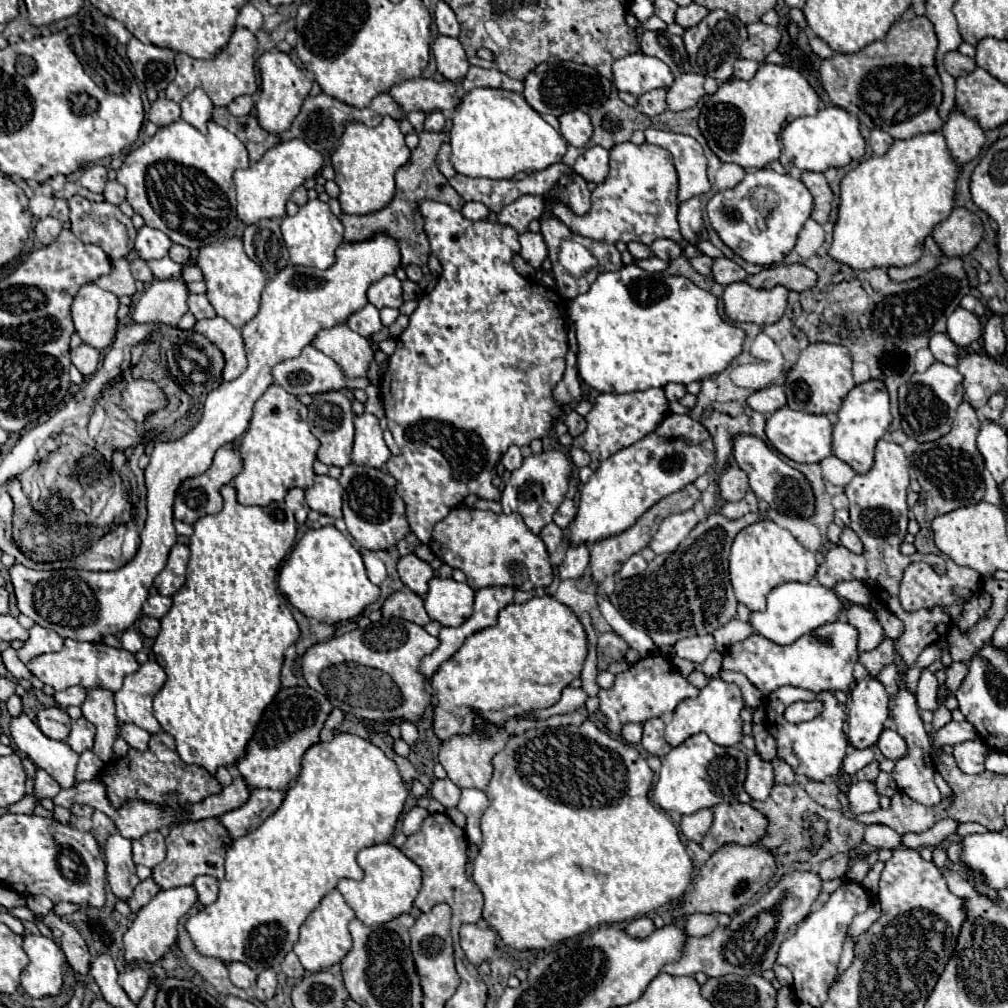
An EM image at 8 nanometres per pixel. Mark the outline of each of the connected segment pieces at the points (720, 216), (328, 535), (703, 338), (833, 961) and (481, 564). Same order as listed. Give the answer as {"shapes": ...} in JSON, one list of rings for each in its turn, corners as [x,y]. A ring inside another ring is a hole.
{"shapes":[[[[756,169],[756,171],[748,171],[746,177],[734,189],[716,193],[708,201],[706,211],[708,211],[710,225],[714,227],[714,231],[718,233],[718,237],[736,255],[740,255],[748,263],[774,265],[774,263],[782,263],[784,257],[792,251],[792,247],[796,243],[796,237],[798,237],[798,231],[802,229],[802,225],[810,217],[810,211],[812,211],[812,195],[810,195],[810,191],[804,187],[804,183],[800,179],[794,179],[794,177],[786,175],[786,173],[784,175],[778,175],[772,169]],[[756,187],[770,187],[778,195],[778,205],[764,219],[766,229],[760,231],[760,233],[754,233],[752,231],[752,227],[742,219],[742,215],[740,215],[740,211],[736,207],[744,197],[750,197],[750,193]]],[[[336,527],[306,531],[290,553],[290,559],[282,565],[278,587],[280,593],[306,617],[314,617],[330,625],[358,617],[380,597],[380,589],[366,577],[362,555]]],[[[636,265],[622,267],[616,273],[600,273],[598,279],[590,285],[590,289],[586,293],[578,295],[576,299],[572,299],[568,303],[568,315],[574,321],[576,339],[578,339],[578,355],[576,355],[578,375],[582,377],[582,381],[586,385],[590,385],[592,389],[602,391],[602,393],[630,393],[630,391],[644,391],[644,389],[650,389],[650,387],[666,387],[668,383],[688,385],[692,381],[702,381],[704,377],[722,373],[730,365],[730,361],[742,351],[742,341],[746,337],[746,333],[740,327],[730,325],[730,323],[720,319],[720,315],[716,311],[716,297],[712,293],[696,287],[692,281],[688,281],[684,277],[672,277],[668,273],[652,273],[650,275],[650,273],[646,273],[644,269],[640,269]]],[[[844,881],[844,885],[838,887],[820,909],[812,911],[798,925],[798,931],[780,945],[776,963],[792,971],[794,995],[800,1003],[810,1003],[812,1007],[824,1005],[824,1001],[828,999],[828,989],[832,987],[836,977],[836,967],[848,935],[848,925],[858,913],[864,913],[868,907],[870,907],[870,895],[866,893],[866,889],[860,883]]],[[[456,507],[450,511],[450,515],[446,519],[436,523],[432,541],[430,541],[430,549],[442,563],[450,565],[452,569],[464,571],[468,577],[468,585],[472,589],[506,585],[506,587],[520,589],[520,591],[536,591],[536,589],[546,589],[554,577],[550,553],[548,553],[544,541],[540,539],[540,535],[534,535],[532,531],[528,531],[522,515],[516,515],[516,513],[496,515],[492,511],[478,511],[478,509],[466,511],[464,507]]]]}

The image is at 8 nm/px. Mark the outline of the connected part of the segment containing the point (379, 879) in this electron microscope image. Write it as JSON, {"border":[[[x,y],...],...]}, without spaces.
{"border":[[[380,843],[362,849],[358,853],[358,865],[364,869],[364,879],[362,881],[342,879],[336,889],[344,895],[346,903],[356,911],[356,917],[364,925],[380,925],[392,921],[396,915],[410,913],[422,881],[420,867],[416,863],[412,863],[392,843]]]}

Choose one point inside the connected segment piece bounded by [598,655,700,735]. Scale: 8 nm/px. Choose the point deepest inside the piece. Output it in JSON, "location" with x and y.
{"location":[652,686]}

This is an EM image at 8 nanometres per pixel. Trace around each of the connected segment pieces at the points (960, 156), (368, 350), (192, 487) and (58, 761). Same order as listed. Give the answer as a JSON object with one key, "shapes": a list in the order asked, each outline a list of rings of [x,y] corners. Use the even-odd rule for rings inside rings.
{"shapes":[[[[954,109],[948,117],[948,121],[942,127],[942,135],[948,141],[948,149],[952,153],[952,159],[962,167],[974,155],[980,153],[982,141],[984,141],[984,131],[978,127],[974,119],[964,117],[960,109]]],[[[346,323],[318,331],[312,345],[318,351],[324,351],[328,357],[336,359],[348,377],[366,377],[368,365],[374,357],[370,341],[352,331]]],[[[224,445],[216,451],[214,455],[214,463],[212,467],[198,475],[198,477],[192,477],[192,479],[186,479],[180,489],[178,489],[178,495],[176,495],[176,503],[174,503],[174,517],[178,521],[184,521],[188,525],[196,523],[196,519],[200,517],[206,517],[206,515],[214,515],[214,513],[220,513],[222,511],[222,497],[220,497],[220,487],[230,483],[238,473],[242,471],[242,459],[236,451],[236,447],[232,445]]],[[[28,713],[12,717],[10,735],[16,747],[24,751],[26,757],[36,763],[36,767],[48,771],[60,783],[60,787],[66,789],[74,785],[78,755],[64,741],[46,737]]]]}

